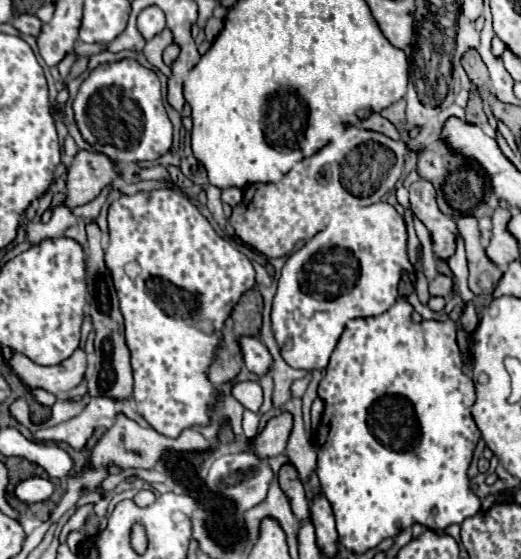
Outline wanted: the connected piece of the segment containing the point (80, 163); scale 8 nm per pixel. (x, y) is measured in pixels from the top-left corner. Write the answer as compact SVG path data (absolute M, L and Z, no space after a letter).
M78 151L68 169L68 207L84 205L100 195L106 185L112 185L120 177L114 161L102 153Z

